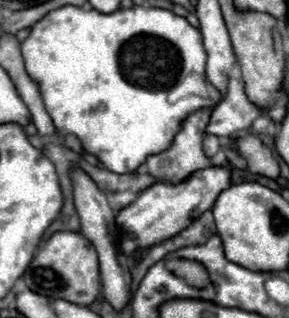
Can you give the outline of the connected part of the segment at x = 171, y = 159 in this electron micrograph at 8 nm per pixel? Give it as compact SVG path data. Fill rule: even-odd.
M198 109L196 113L192 113L184 121L172 147L158 155L148 157L146 169L154 179L166 181L166 183L180 183L190 173L212 165L202 151L202 139L206 135L204 131L210 119L210 111L212 109ZM162 159L168 159L168 165L162 165L160 163Z

